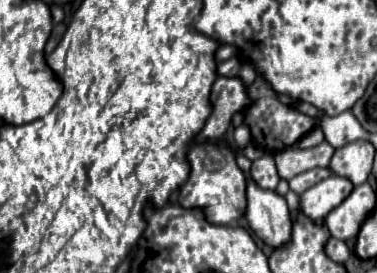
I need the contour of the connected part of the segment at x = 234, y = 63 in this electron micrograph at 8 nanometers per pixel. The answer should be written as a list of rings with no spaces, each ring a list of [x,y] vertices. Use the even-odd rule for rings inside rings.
[[[231,57],[231,59],[227,59],[227,61],[223,61],[223,63],[217,65],[217,75],[221,75],[221,77],[233,77],[239,71],[239,67],[241,67],[239,59]]]

